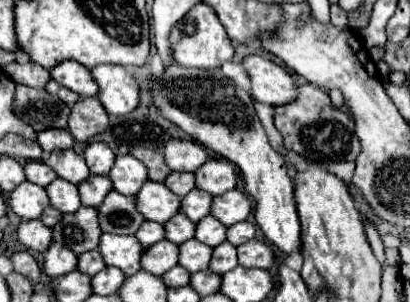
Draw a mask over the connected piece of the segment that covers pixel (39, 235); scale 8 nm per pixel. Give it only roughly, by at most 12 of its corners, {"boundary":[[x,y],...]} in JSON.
{"boundary":[[37,221],[19,225],[19,241],[33,251],[47,251],[51,229]]}

